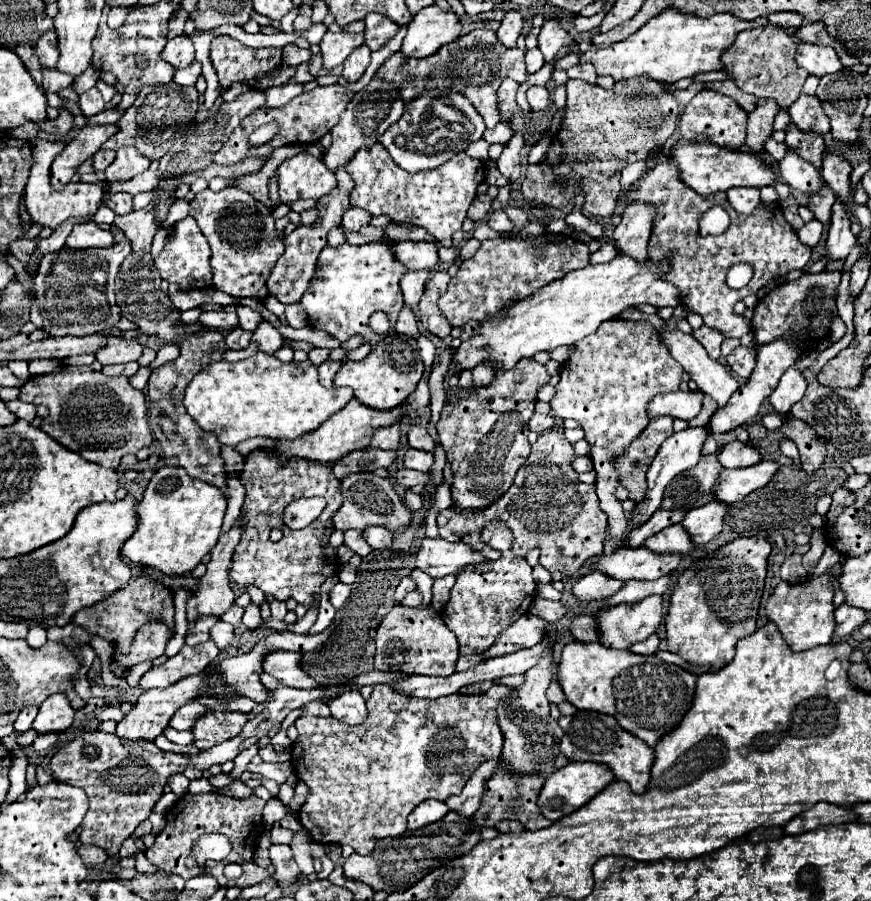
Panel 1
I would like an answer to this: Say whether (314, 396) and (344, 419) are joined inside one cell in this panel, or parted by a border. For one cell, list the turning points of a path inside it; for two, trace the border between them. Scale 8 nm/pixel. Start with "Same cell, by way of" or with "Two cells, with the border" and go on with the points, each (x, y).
Two cells, with the border (277, 442), (293, 441), (301, 436), (312, 434), (317, 428), (322, 427), (327, 420), (330, 420), (331, 416), (342, 410), (354, 397)

